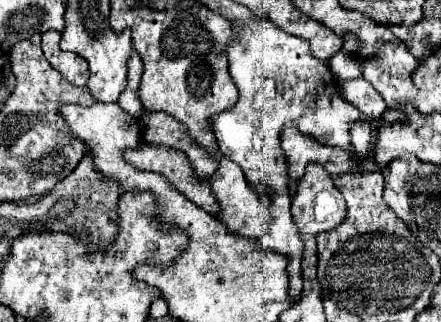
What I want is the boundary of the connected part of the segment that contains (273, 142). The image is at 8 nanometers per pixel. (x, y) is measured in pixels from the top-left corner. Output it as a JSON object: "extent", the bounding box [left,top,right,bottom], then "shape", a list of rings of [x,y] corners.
{"extent":[210,17,360,301],"shape":[[[254,17],[244,25],[232,27],[236,39],[228,45],[228,63],[240,97],[232,109],[212,115],[210,125],[220,153],[242,167],[246,181],[250,185],[258,185],[260,181],[264,181],[272,187],[274,193],[270,197],[270,209],[274,221],[270,233],[258,239],[258,243],[262,249],[268,247],[288,257],[292,297],[294,301],[298,301],[296,295],[300,295],[302,289],[300,261],[304,253],[304,243],[290,213],[292,183],[288,183],[288,165],[284,153],[280,151],[280,131],[282,125],[290,119],[300,125],[300,131],[316,137],[316,141],[349,150],[349,129],[354,121],[360,119],[360,112],[340,97],[336,77],[332,77],[326,63],[312,57],[308,41],[284,33],[276,25],[272,25],[272,29],[264,29],[266,21],[268,19]]]}

